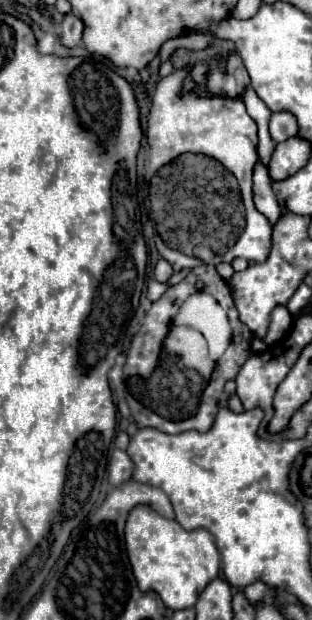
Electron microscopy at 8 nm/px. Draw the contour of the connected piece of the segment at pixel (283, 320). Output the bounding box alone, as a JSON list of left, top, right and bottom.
[265,307,293,343]

